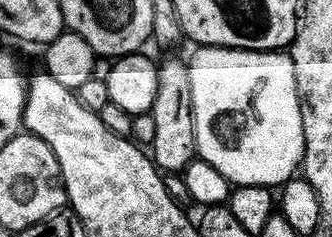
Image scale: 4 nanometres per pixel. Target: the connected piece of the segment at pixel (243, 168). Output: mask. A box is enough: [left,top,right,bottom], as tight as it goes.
[150,46,305,188]

